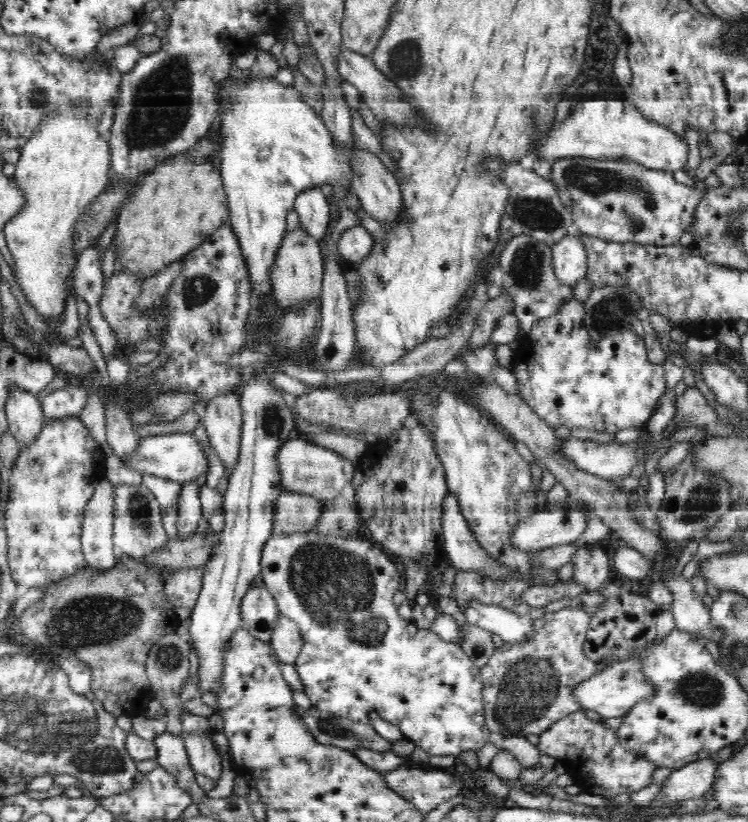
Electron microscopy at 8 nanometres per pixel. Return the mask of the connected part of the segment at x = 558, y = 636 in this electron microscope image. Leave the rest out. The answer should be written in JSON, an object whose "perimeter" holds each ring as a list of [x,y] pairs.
{"perimeter":[[[585,611],[572,612],[572,620],[534,620],[534,633],[530,637],[518,642],[506,642],[504,646],[494,650],[488,662],[480,669],[484,718],[488,729],[503,736],[525,737],[526,734],[542,734],[566,715],[583,710],[573,699],[573,692],[582,682],[604,669],[590,660],[583,651],[589,623],[590,616]]]}

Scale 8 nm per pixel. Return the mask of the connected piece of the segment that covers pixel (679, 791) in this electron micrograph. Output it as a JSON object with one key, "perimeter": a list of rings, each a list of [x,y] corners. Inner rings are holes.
{"perimeter":[[[716,753],[704,760],[696,760],[673,770],[663,782],[655,799],[666,804],[666,800],[688,800],[706,794],[712,788],[714,773],[720,764],[713,759],[715,755]]]}

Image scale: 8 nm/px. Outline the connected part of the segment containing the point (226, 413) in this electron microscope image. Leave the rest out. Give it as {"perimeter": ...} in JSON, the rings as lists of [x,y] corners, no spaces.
{"perimeter":[[[240,393],[218,394],[203,412],[203,426],[226,470],[237,467],[242,436]]]}

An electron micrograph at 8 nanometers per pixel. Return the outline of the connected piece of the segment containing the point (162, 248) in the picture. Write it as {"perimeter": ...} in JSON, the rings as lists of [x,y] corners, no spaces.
{"perimeter":[[[187,152],[156,163],[141,174],[140,179],[141,183],[133,188],[131,195],[125,200],[125,206],[121,208],[120,215],[117,216],[117,229],[112,243],[116,245],[115,268],[135,276],[135,279],[146,280],[188,255],[214,231],[228,224],[230,209],[219,167],[208,162],[194,164],[187,158]]]}

